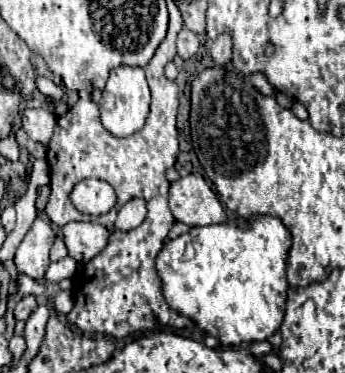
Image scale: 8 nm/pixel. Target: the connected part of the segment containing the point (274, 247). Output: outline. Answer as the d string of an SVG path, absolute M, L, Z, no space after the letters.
M257 216L249 228L235 228L227 224L211 224L191 228L187 234L169 240L157 256L157 272L163 280L163 294L167 304L191 318L201 330L215 336L221 346L237 346L239 342L263 342L273 336L285 316L287 302L287 254L291 248L291 232L275 216Z

